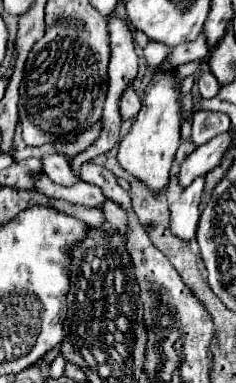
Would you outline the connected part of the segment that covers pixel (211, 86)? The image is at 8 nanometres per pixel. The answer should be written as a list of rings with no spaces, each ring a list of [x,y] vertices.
[[[199,72],[197,76],[197,90],[201,94],[201,98],[213,98],[219,92],[219,82],[211,72]]]

